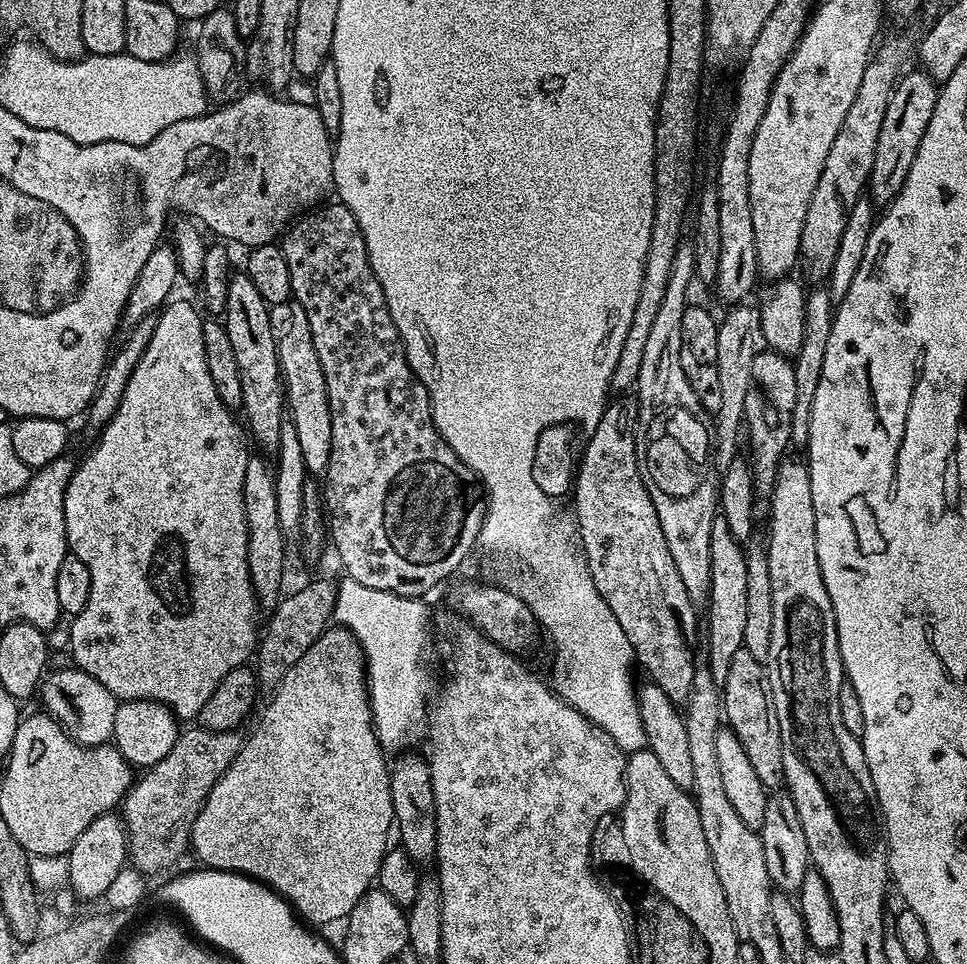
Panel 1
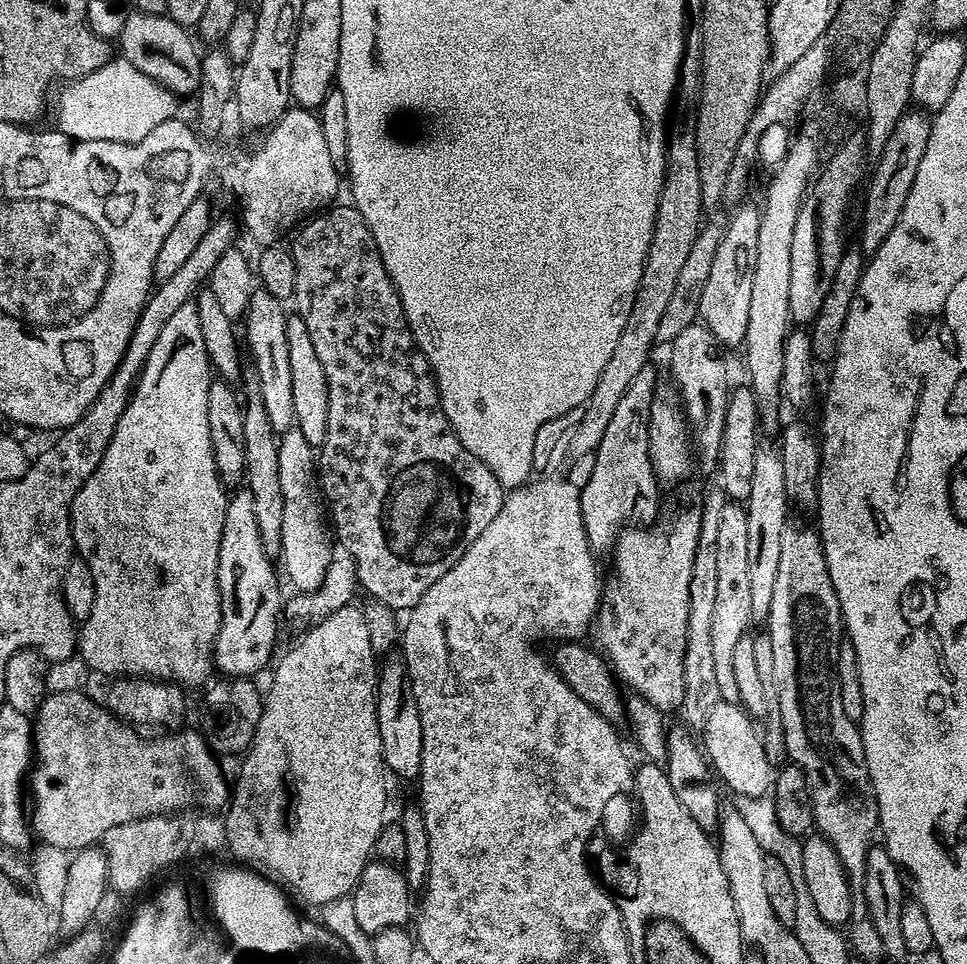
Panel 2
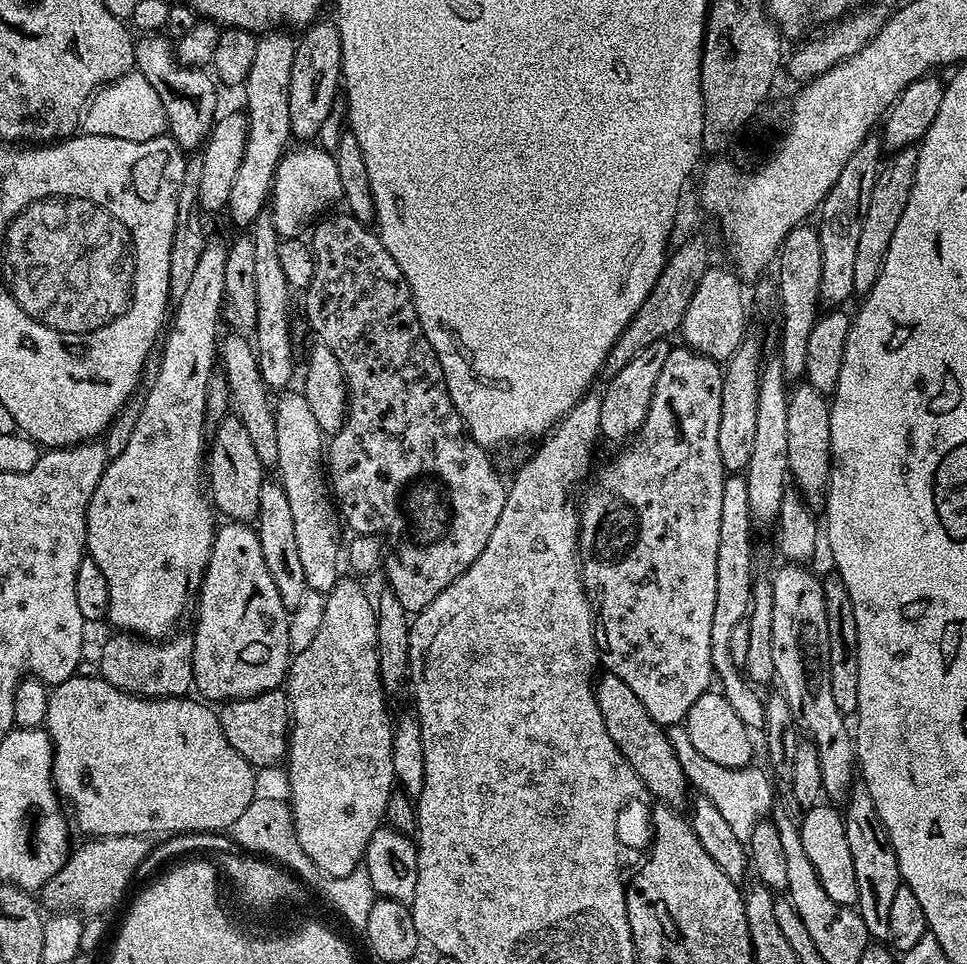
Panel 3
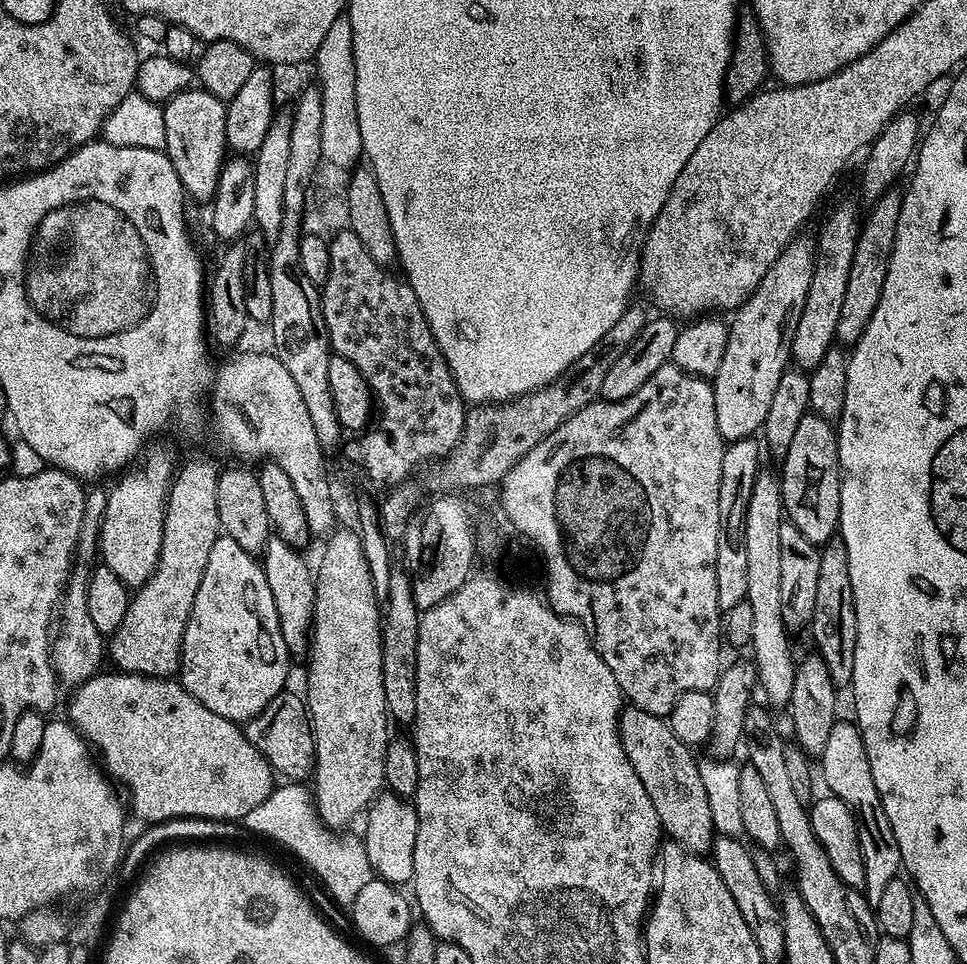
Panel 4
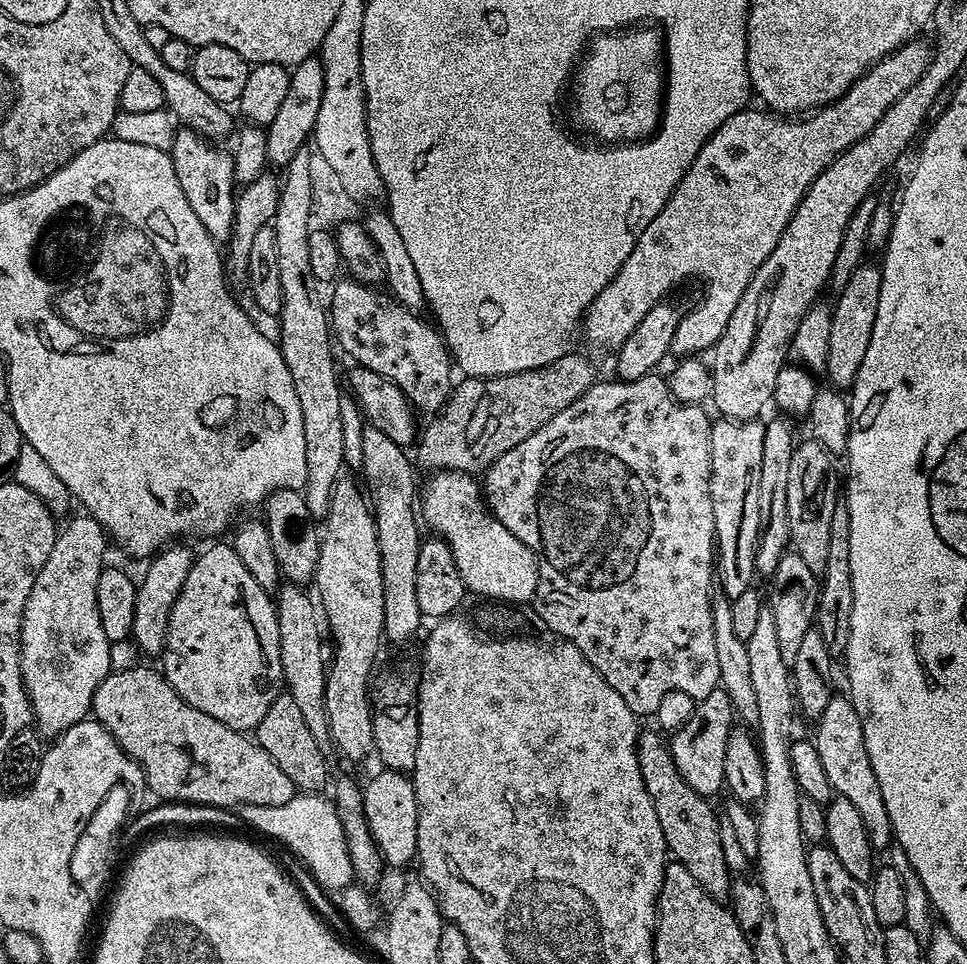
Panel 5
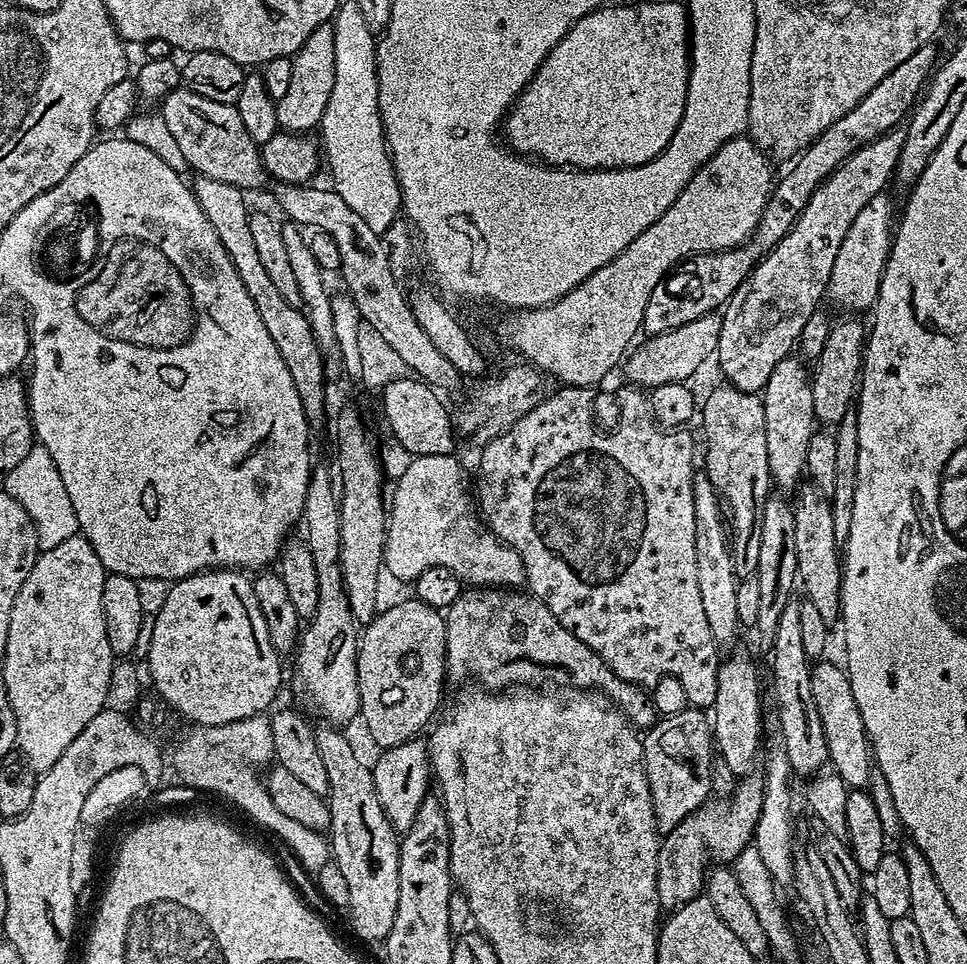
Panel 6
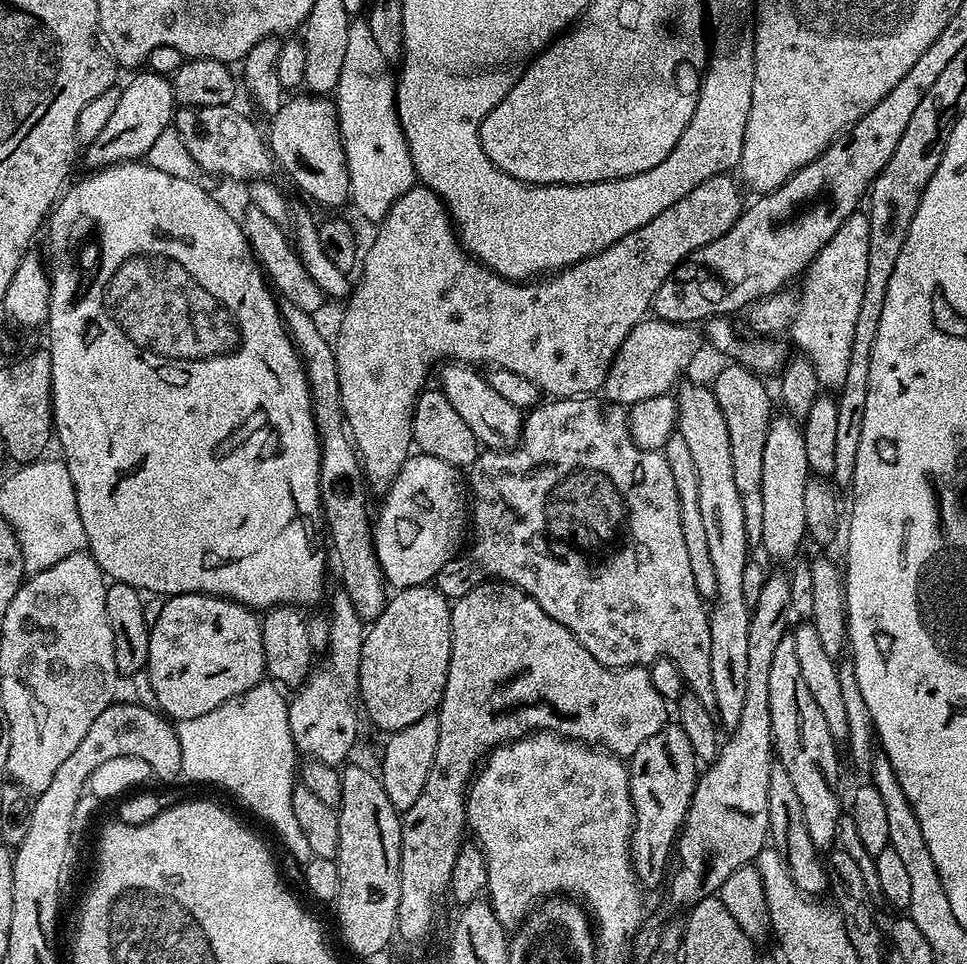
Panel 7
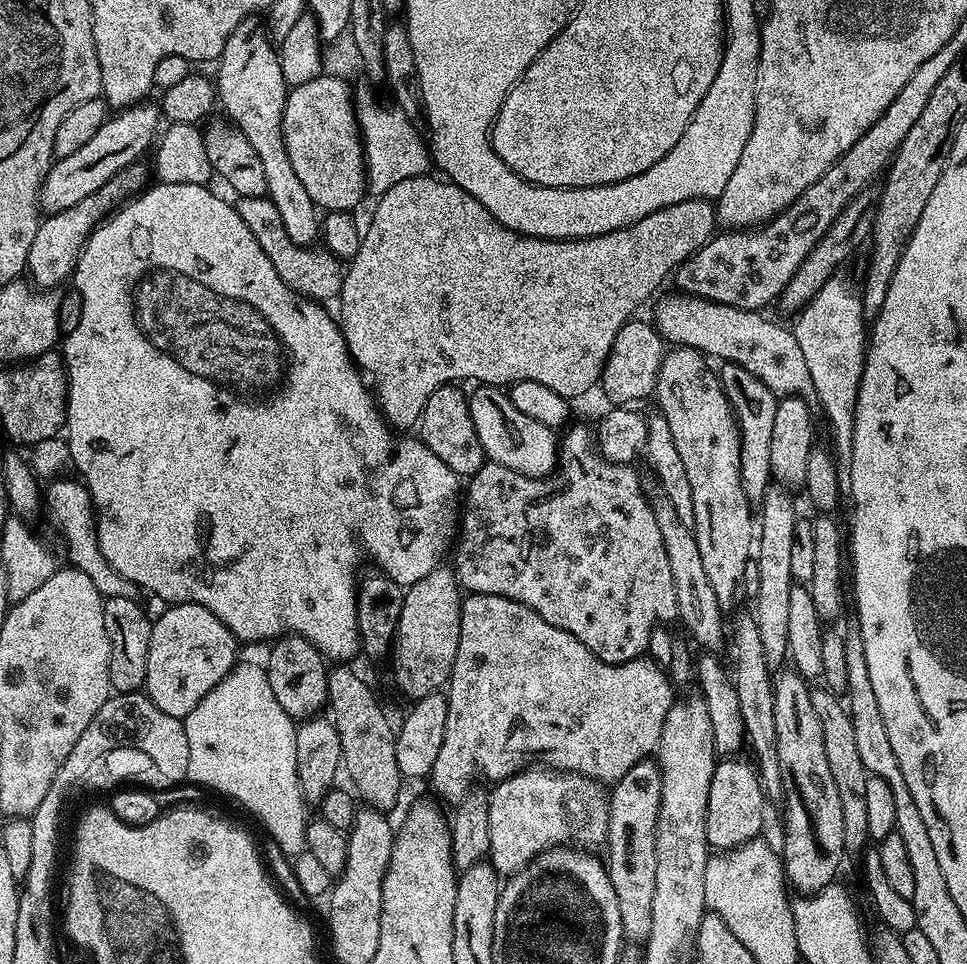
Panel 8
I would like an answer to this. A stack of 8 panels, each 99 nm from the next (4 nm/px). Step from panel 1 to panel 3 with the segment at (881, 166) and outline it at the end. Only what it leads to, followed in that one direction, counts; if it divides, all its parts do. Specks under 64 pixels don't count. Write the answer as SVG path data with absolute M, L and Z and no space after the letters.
M919 147L898 149L887 157L886 163L876 174L874 190L870 193L870 207L866 209L866 219L862 222L862 234L858 238L858 251L854 262L854 289L857 293L867 294L878 282L878 274L882 274L882 262L886 262L886 250L890 250L890 241L894 238L894 229L902 218L902 210L906 210L906 202L910 202L910 190L914 186L914 174L918 170Z

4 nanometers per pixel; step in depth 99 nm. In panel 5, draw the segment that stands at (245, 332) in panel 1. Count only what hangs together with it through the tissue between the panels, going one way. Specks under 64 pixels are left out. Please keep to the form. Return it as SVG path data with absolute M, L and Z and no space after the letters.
M285 583L274 596L280 635L280 671L283 687L302 709L302 718L306 718L306 727L310 734L314 734L314 742L318 742L320 748L327 749L332 744L332 735L324 701L326 640L325 637L324 640L320 637L322 616L318 611L317 601L304 592L306 591L301 585Z

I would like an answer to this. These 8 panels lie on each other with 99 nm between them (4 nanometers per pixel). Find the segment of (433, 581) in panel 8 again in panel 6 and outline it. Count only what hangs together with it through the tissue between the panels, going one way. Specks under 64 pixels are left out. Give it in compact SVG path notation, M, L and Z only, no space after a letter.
M409 598L401 604L390 605L385 612L384 609L377 611L372 621L363 625L356 655L359 719L364 720L368 736L377 744L377 749L402 746L402 742L415 740L424 727L427 729L433 723L444 696L448 663L444 618L441 609Z

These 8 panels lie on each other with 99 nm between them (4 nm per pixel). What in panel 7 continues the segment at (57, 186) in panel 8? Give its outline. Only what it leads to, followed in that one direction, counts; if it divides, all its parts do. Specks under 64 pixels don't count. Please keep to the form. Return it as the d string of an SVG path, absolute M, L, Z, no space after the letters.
M147 70L137 71L133 76L136 77L128 85L120 88L117 109L106 122L105 129L83 151L82 160L90 166L89 169L99 170L112 164L134 162L145 157L155 139L164 129L171 127L175 119L176 99L171 79Z

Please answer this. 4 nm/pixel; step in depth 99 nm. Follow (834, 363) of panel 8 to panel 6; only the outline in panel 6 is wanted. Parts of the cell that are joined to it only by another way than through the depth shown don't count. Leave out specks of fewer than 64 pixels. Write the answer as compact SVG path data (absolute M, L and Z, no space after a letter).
M887 191L874 194L874 198L870 198L870 202L862 206L862 211L855 216L850 230L846 230L846 238L842 238L838 258L834 258L834 270L830 270L826 300L828 304L830 302L845 308L848 311L845 313L860 314L856 312L864 312L867 308L869 311L878 298L888 251L892 249L894 217L898 212L888 195Z

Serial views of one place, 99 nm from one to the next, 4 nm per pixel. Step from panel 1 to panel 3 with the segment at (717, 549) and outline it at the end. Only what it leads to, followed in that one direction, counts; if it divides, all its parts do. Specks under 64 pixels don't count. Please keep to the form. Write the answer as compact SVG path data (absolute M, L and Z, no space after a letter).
M740 474L729 475L722 486L722 530L718 538L714 618L710 625L712 670L718 681L719 691L724 693L726 702L730 702L734 714L742 718L749 730L760 730L766 722L765 697L755 692L757 689L742 675L741 665L730 658L730 637L734 626L746 619L752 606L752 528L754 529L754 521L750 514L750 494L746 491L744 477Z

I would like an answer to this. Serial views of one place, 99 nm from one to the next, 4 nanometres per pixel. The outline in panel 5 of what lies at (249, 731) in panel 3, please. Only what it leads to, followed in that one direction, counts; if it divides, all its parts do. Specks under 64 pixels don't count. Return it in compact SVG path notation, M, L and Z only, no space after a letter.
M287 694L281 696L272 703L270 710L266 710L266 718L258 722L254 729L254 739L257 744L278 762L286 778L294 782L294 786L304 794L320 794L325 790L328 784L328 760L325 749L314 742L314 734L310 734L309 728L306 727L306 718L302 718L302 709L299 708L298 702Z

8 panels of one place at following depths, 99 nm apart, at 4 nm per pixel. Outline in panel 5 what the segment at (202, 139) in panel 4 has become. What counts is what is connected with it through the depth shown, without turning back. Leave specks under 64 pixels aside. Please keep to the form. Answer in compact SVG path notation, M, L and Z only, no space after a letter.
M181 127L172 143L170 155L174 174L178 174L178 186L182 186L186 202L190 202L190 210L198 214L198 222L206 226L213 240L227 242L232 238L238 185L231 155L215 146L217 145L211 139L205 139L191 129Z

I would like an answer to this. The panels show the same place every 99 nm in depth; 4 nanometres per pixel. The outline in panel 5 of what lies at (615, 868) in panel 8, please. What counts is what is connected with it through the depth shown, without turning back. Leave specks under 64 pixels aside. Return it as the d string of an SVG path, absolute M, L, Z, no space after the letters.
M718 687L706 699L697 703L694 714L679 730L671 733L670 749L674 764L682 778L702 797L712 798L719 788L725 787L726 742L733 727L732 703L723 688Z

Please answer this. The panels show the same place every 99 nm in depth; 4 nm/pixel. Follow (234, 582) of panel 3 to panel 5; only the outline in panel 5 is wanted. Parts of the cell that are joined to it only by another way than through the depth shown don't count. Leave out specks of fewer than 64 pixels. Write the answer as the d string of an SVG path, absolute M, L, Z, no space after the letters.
M220 542L209 543L212 545L201 556L199 553L193 559L190 574L186 576L186 582L182 584L182 590L170 610L166 642L164 643L163 653L158 660L158 668L159 671L164 673L166 682L170 682L170 686L174 686L177 694L186 702L190 702L190 706L194 706L194 710L202 710L202 714L210 714L210 718L218 718L218 722L230 726L234 731L248 734L258 726L258 722L262 722L262 718L266 718L266 710L270 710L272 703L282 694L282 684L280 681L282 676L280 671L280 635L278 634L276 606L269 592L262 590L262 586L258 586L258 582L254 582L253 576L250 575L250 570L246 570L246 562L242 562L242 558L238 558L238 554L232 548L231 543L216 543Z

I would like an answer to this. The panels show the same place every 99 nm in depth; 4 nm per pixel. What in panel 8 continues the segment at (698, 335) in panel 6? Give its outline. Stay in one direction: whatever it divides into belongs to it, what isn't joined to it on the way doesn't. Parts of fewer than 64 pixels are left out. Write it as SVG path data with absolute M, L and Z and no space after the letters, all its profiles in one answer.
M634 318L620 327L615 335L614 346L611 347L607 362L601 376L600 390L603 390L608 401L614 406L635 403L655 391L658 370L661 368L666 344L655 327L649 322L640 322Z

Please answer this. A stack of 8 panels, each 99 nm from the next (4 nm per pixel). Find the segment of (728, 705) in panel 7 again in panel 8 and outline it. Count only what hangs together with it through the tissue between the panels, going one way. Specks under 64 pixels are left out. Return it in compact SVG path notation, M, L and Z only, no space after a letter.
M669 347L658 370L654 399L660 403L659 415L666 418L666 426L670 426L670 434L674 434L674 446L678 446L678 454L682 457L682 466L686 466L686 479L694 497L694 526L691 530L695 533L707 581L714 589L718 606L730 610L737 607L736 595L739 597L742 592L742 570L746 570L746 562L754 552L754 508L742 490L740 430L726 394L720 388L720 377L711 366L704 353L694 348Z

